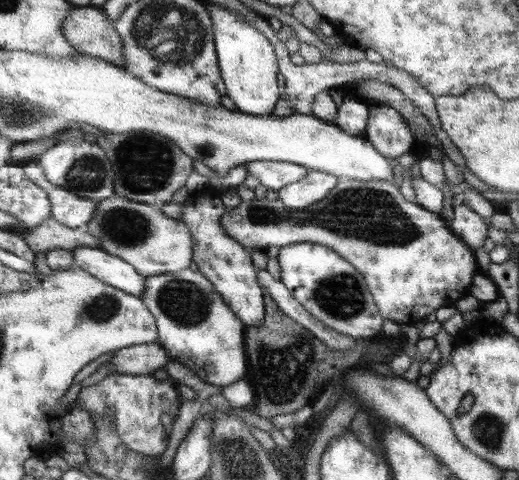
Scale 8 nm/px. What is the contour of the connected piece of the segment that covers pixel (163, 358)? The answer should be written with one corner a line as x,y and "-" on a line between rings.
158,342
134,345
114,353
114,357
106,364
120,374
153,375
156,370
165,368
172,360
169,352

